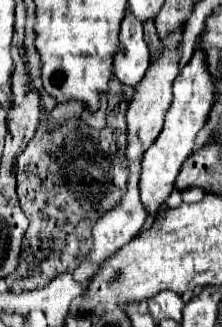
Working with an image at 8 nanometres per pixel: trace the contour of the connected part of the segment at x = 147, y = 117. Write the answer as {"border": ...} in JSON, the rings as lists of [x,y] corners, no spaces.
{"border":[[[179,33],[163,39],[163,47],[165,47],[163,55],[151,63],[151,67],[147,69],[145,77],[137,85],[137,91],[129,103],[129,109],[127,109],[127,149],[125,149],[127,167],[131,167],[135,161],[141,161],[143,153],[153,145],[153,141],[159,137],[159,133],[163,129],[163,117],[165,117],[165,113],[171,105],[171,99],[173,99],[173,91],[171,91],[173,81],[179,75],[179,55],[175,49],[179,39],[181,39]]]}

